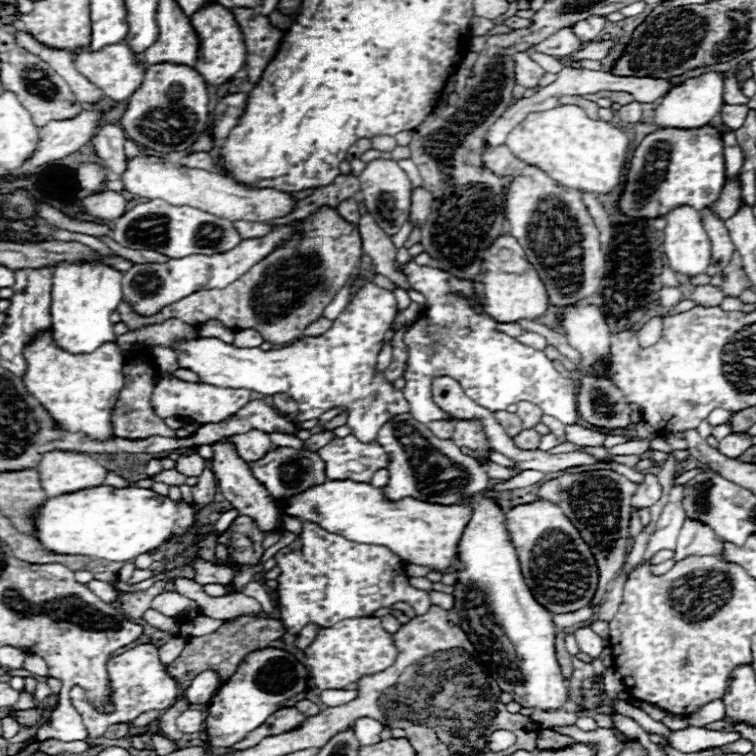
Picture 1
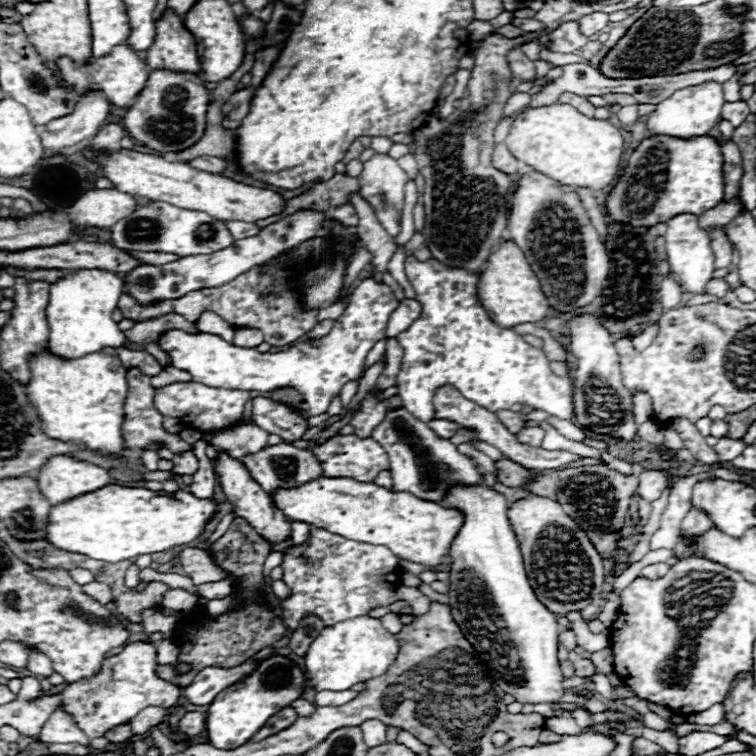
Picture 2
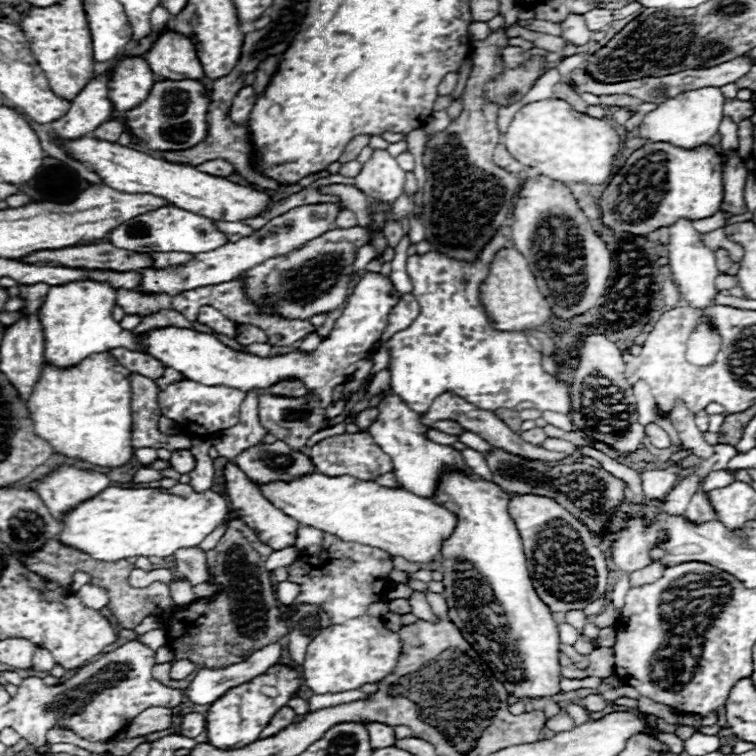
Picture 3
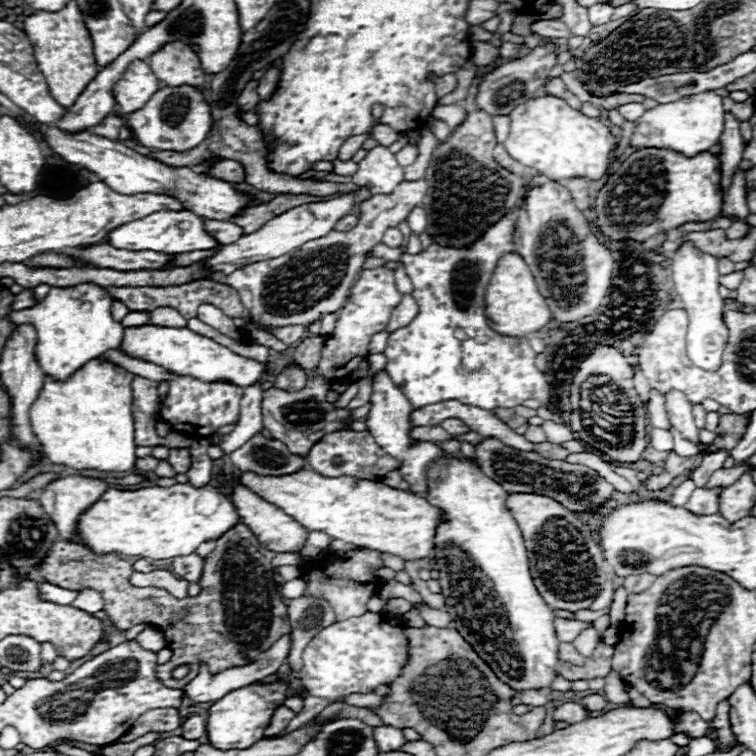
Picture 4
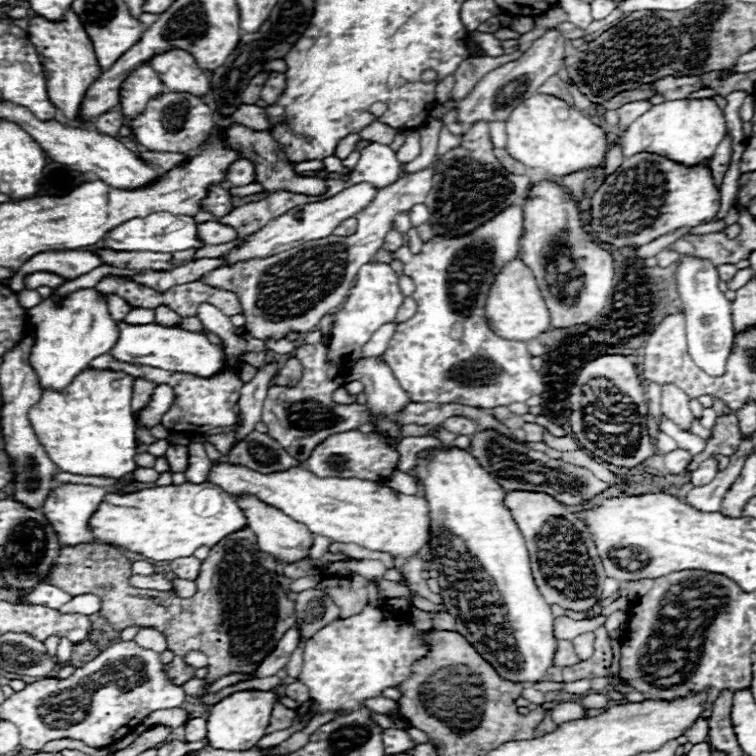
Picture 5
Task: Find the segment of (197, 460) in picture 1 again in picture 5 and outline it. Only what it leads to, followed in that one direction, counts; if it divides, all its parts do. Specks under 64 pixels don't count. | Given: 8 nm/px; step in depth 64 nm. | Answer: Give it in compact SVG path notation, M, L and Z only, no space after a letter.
M168 446L166 456L172 472L184 472L188 468L188 448L186 446Z

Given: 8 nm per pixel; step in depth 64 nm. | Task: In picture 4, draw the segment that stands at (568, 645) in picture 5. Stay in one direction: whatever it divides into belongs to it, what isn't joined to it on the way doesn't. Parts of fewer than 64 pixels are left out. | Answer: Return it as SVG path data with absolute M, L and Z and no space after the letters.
M562 642L560 644L560 662L570 662L570 664L584 664L586 658L582 654L576 652L576 648L572 644Z

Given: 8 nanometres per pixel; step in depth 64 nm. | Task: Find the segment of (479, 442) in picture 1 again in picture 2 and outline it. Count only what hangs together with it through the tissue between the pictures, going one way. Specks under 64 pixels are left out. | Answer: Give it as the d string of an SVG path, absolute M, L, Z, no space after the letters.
M460 426L460 428L458 428L458 432L450 438L450 442L458 446L458 444L464 444L464 442L472 442L472 440L476 440L476 438L478 438L478 434L476 434L474 430Z

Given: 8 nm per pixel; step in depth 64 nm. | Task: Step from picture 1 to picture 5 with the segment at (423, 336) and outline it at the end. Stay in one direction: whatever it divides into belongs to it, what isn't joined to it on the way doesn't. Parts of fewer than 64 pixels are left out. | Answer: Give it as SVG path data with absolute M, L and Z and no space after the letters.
M522 204L506 208L506 212L500 212L498 216L494 216L494 220L490 220L490 224L482 224L482 228L476 228L470 236L460 236L458 240L442 240L440 236L434 236L430 242L422 246L420 254L410 254L408 246L402 246L396 252L392 252L392 258L398 258L404 264L404 274L414 280L416 290L412 298L418 304L418 312L410 320L396 326L396 332L382 356L386 364L392 368L402 390L408 394L410 402L458 402L464 406L490 410L496 406L526 402L528 398L540 396L544 392L544 380L530 364L532 354L528 352L526 342L504 340L496 336L490 330L488 320L484 316L488 290L498 270L512 258L518 258L520 234Z

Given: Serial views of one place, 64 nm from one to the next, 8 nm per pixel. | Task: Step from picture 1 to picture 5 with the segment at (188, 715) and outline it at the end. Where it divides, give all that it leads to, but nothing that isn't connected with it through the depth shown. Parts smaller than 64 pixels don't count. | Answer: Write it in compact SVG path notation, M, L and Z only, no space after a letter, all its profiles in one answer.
M190 718L184 724L184 732L186 732L188 742L198 742L206 738L206 718Z

